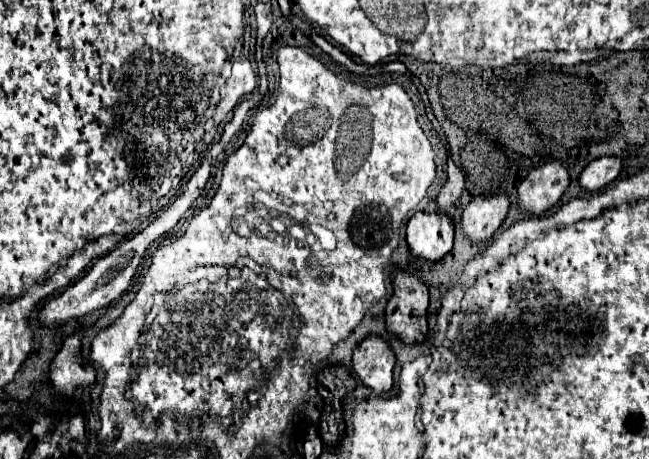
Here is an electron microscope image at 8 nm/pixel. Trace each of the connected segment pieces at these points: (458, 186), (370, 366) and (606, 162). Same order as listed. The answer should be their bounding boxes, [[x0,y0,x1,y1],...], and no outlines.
[[437,156,463,212],[353,336,395,394],[579,156,621,192]]

